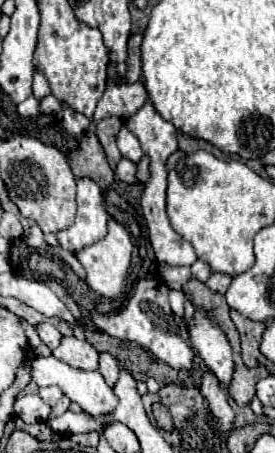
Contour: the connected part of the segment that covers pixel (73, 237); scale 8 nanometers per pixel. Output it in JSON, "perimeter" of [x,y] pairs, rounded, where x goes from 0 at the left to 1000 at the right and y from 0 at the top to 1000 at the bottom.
{"perimeter":[[[331,393],[280,397],[280,481],[251,508],[207,512],[222,547],[280,556],[316,539],[375,525],[389,512],[396,472],[375,455],[375,428],[360,406]]]}

